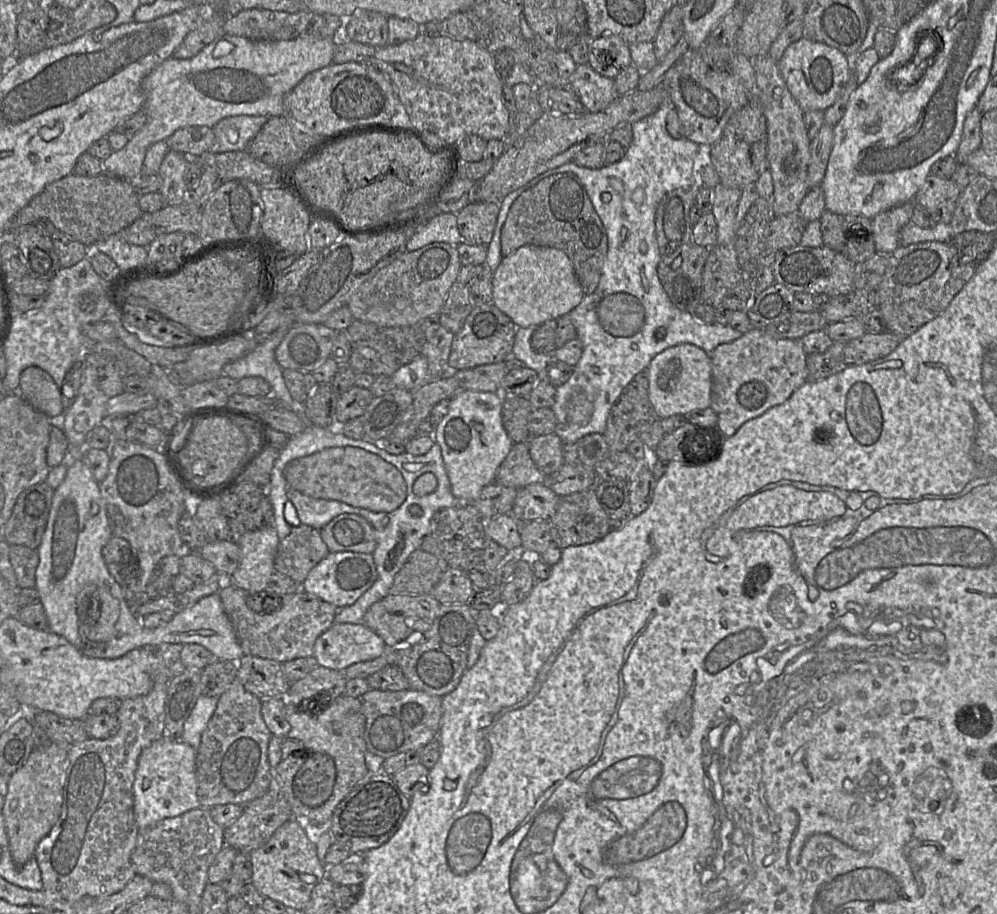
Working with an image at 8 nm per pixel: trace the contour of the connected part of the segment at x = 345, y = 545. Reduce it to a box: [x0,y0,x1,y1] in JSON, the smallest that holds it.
[319,514,376,554]

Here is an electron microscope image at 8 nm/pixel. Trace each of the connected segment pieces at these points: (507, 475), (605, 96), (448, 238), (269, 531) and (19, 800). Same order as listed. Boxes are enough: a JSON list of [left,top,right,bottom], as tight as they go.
[[495,443,547,487],[568,63,617,113],[406,213,463,251],[224,527,278,594],[2,743,67,868]]

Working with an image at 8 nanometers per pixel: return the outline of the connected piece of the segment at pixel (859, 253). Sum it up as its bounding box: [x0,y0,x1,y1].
[819,209,875,263]

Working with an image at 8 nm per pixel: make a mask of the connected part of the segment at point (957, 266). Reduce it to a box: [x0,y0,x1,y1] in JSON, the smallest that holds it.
[874,241,977,337]

